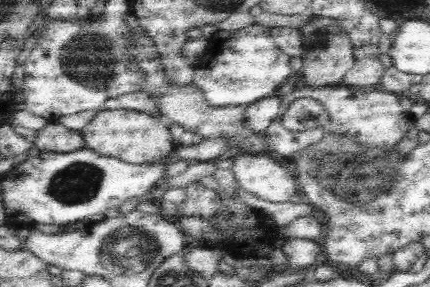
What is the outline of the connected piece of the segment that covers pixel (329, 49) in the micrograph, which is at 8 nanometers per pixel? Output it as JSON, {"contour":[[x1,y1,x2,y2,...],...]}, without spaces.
{"contour":[[314,16,308,19,306,25,299,28,301,34,303,53,300,55,302,77,300,84,308,89,324,89,343,84,344,77,355,63,353,48,343,40,344,32,338,22,323,16]]}

